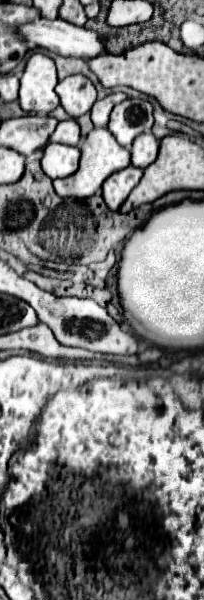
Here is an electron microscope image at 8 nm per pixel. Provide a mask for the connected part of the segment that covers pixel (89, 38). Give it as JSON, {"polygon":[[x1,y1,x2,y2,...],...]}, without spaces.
{"polygon":[[38,18,38,22,18,26,18,34,28,46,40,46,60,56,94,58,104,52,104,44,96,32,78,28,62,18]]}

